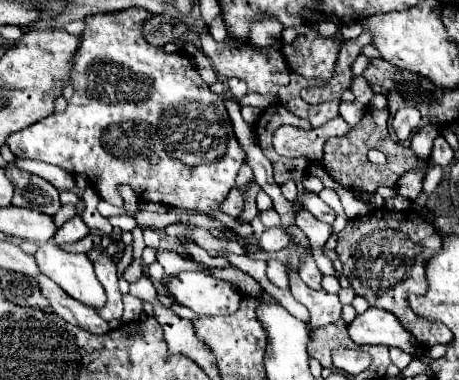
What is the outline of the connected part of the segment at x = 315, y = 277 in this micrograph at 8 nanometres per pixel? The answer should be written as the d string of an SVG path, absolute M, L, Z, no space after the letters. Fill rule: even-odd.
M305 252L301 254L301 266L299 266L299 276L301 280L309 286L309 288L315 288L315 290L321 290L321 272L311 256L311 252Z

